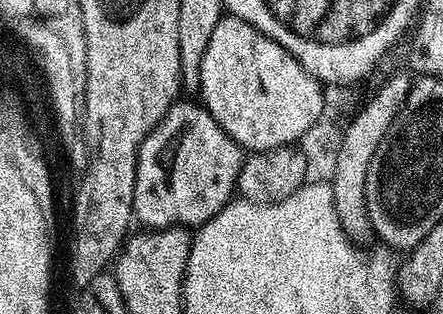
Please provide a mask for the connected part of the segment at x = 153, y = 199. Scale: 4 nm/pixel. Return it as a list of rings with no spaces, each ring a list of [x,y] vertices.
[[[178,100],[163,116],[163,120],[143,140],[137,153],[135,168],[135,194],[133,216],[140,225],[154,230],[167,226],[196,228],[214,218],[226,202],[234,197],[237,176],[241,171],[243,151],[238,142],[233,142],[227,132],[211,117],[204,105],[193,100]]]

